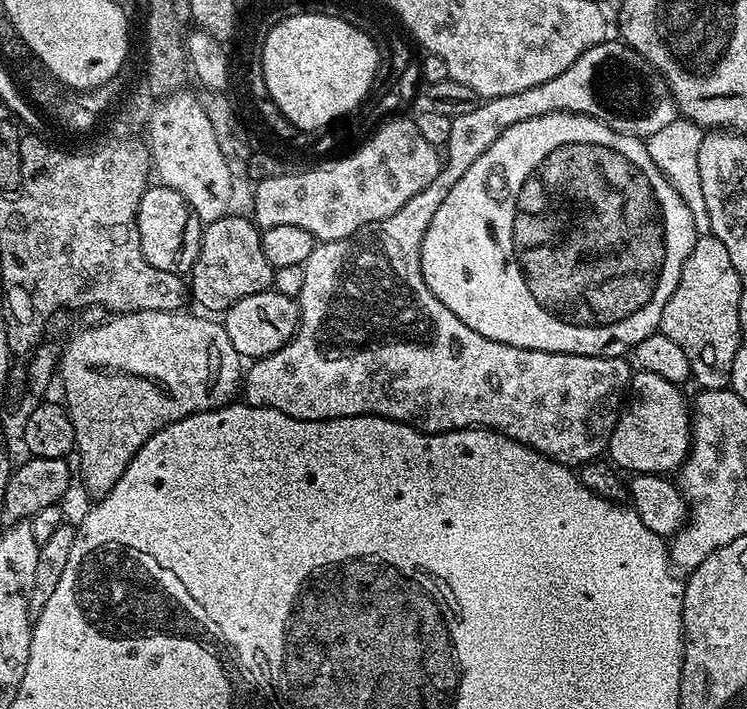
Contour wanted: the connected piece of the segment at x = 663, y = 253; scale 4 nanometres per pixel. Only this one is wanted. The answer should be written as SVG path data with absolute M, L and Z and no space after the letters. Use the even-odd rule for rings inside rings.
M551 112L550 114L542 114L538 118L526 118L514 122L514 126L510 126L510 130L504 130L492 143L490 150L486 150L486 154L482 154L482 158L478 158L478 162L474 162L474 166L470 166L470 170L466 170L466 174L462 174L462 178L455 184L454 190L450 190L450 195L443 200L442 206L438 206L438 210L434 213L434 218L430 221L430 230L426 230L426 238L422 238L422 274L426 278L426 286L430 286L430 290L434 290L434 294L440 299L442 306L446 306L446 310L454 310L454 314L458 314L458 318L462 318L462 322L466 322L466 326L470 326L470 330L478 330L478 334L482 334L482 338L490 338L499 344L509 344L543 352L565 352L575 356L624 356L627 353L627 348L628 351L635 349L636 344L642 342L642 338L650 338L650 334L658 331L662 310L666 310L666 302L670 302L670 294L674 294L674 286L678 286L682 266L686 262L696 238L694 218L690 218L690 206L686 206L682 202L678 190L674 190L674 186L661 174L658 166L654 166L654 158L650 158L647 143L643 139L632 137L630 134L622 134L613 125L605 124L603 119L583 116L581 112Z

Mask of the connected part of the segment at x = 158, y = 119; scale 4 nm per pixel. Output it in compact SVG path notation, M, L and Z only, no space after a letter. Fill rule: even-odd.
M179 90L155 103L148 117L149 153L157 179L182 194L201 223L212 223L229 213L234 177L215 141L201 99L186 91Z

